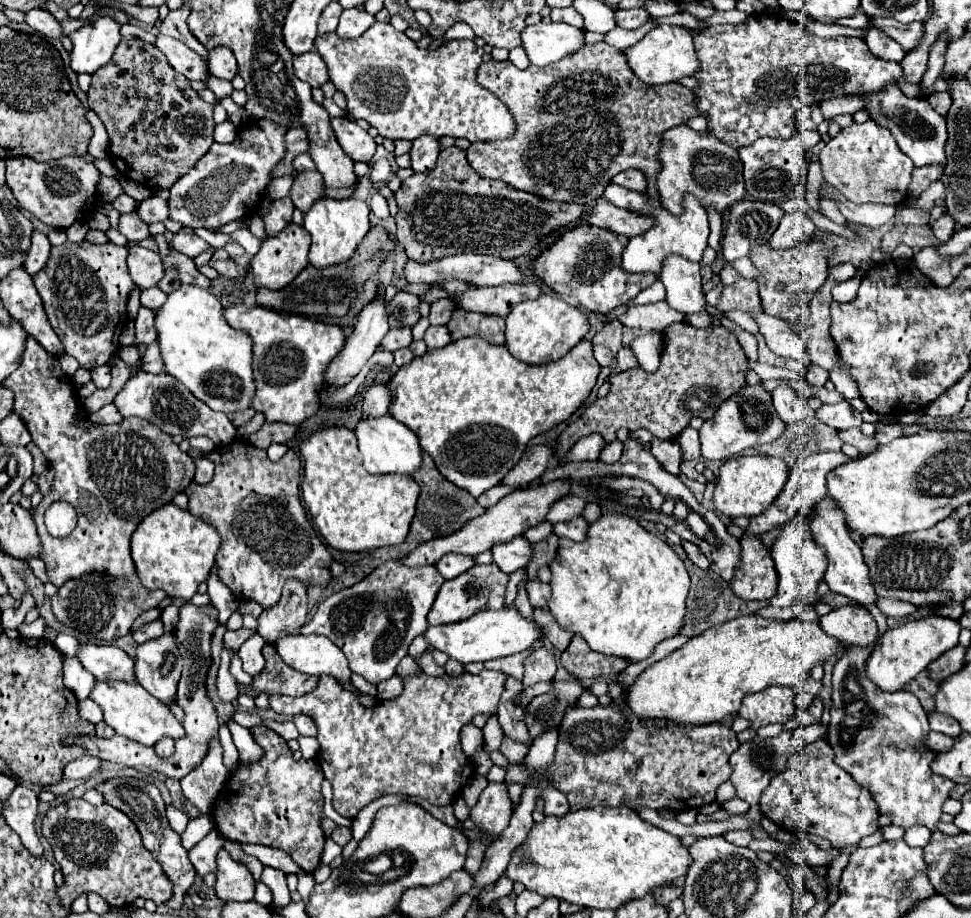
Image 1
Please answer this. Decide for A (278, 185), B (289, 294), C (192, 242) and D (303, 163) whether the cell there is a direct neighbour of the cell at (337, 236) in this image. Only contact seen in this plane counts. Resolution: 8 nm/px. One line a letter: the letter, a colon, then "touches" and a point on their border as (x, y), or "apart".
A: apart
B: touches (341, 261)
C: apart
D: apart

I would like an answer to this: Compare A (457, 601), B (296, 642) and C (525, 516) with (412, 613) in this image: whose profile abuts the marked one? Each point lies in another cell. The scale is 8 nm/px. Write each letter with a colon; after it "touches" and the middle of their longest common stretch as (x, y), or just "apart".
A: touches (432, 604)
B: touches (332, 644)
C: touches (414, 567)

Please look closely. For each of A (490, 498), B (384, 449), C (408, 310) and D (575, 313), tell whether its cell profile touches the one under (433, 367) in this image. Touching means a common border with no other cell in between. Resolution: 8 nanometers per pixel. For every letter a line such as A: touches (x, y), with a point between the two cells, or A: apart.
A: touches (487, 489)
B: touches (409, 429)
C: apart
D: touches (540, 363)

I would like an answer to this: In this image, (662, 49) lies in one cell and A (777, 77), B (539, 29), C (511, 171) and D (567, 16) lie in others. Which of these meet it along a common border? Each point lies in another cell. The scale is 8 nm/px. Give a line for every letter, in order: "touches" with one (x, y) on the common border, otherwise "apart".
A: touches (697, 56)
B: apart
C: touches (631, 70)
D: apart

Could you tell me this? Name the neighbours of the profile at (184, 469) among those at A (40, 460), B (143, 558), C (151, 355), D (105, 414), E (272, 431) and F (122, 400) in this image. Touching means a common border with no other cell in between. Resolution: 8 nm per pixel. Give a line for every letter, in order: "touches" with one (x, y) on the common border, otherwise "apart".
A: touches (41, 451)
B: touches (136, 529)
C: apart
D: touches (103, 424)
E: apart
F: touches (150, 422)

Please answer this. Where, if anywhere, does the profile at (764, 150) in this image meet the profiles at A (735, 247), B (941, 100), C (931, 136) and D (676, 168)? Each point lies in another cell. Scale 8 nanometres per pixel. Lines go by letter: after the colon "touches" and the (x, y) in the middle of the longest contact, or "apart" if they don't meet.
A: touches (762, 200)
B: apart
C: apart
D: touches (742, 173)

